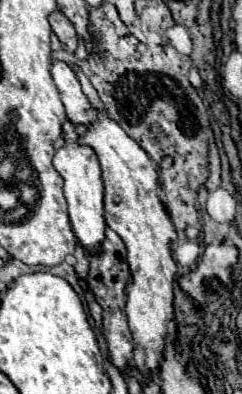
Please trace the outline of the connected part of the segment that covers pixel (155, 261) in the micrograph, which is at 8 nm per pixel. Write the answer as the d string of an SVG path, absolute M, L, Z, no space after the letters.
M52 63L52 79L60 91L60 99L66 107L68 119L74 123L90 123L90 131L80 137L80 143L90 145L100 159L104 179L104 219L106 225L116 231L126 243L128 265L134 277L134 283L130 283L126 289L126 315L136 341L134 365L142 373L158 371L168 337L168 323L172 321L174 313L172 285L178 267L170 251L172 241L176 241L176 231L166 207L158 197L160 181L156 165L148 157L148 153L122 131L116 121L112 121L106 113L98 113L88 103L86 95L80 89L76 73L66 63Z

